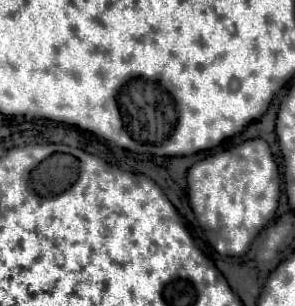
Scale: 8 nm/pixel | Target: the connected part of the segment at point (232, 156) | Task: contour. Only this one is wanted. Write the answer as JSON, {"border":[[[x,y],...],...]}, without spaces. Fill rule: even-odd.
{"border":[[[261,138],[247,140],[235,150],[217,152],[189,168],[189,202],[209,244],[221,256],[243,256],[261,228],[275,216],[279,206],[279,168]]]}

